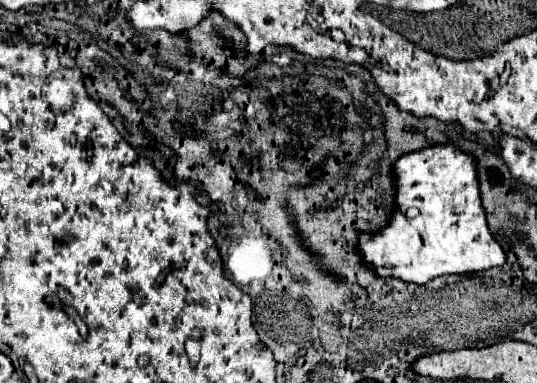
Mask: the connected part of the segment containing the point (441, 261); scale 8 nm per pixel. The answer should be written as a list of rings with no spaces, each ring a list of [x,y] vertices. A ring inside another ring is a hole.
[[[453,143],[431,145],[415,153],[403,155],[395,163],[397,177],[397,207],[399,213],[393,213],[389,225],[375,235],[359,237],[359,251],[365,263],[375,265],[375,273],[381,277],[397,277],[409,283],[427,283],[441,275],[451,273],[475,273],[491,267],[505,265],[505,251],[497,243],[495,235],[489,231],[487,215],[481,205],[481,185],[477,183],[477,161],[467,151],[453,147]],[[407,207],[417,207],[421,213],[413,219],[405,217]]]

